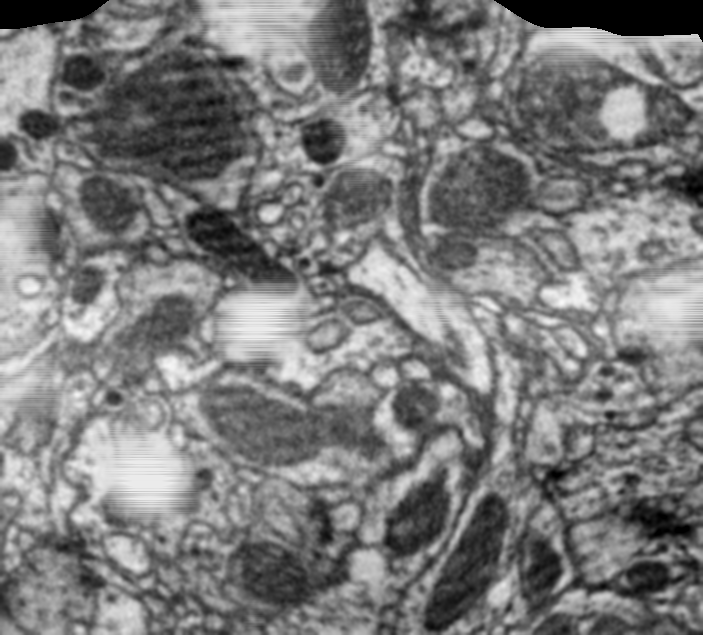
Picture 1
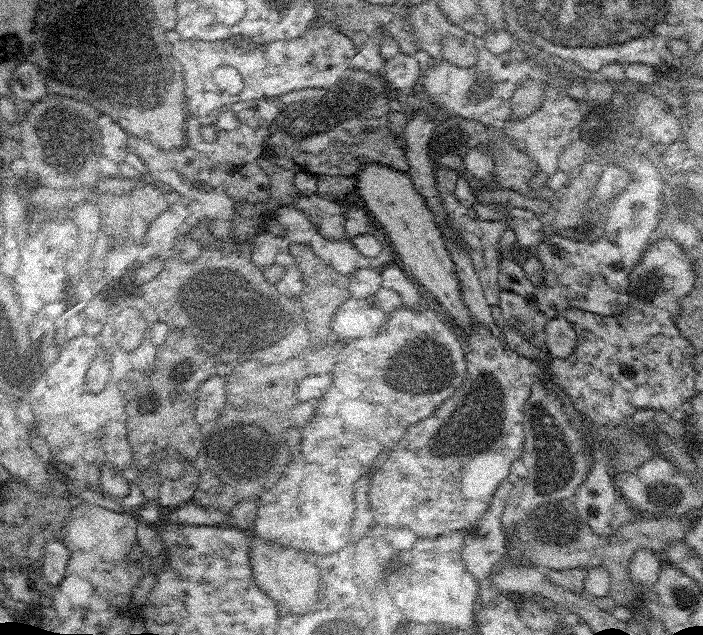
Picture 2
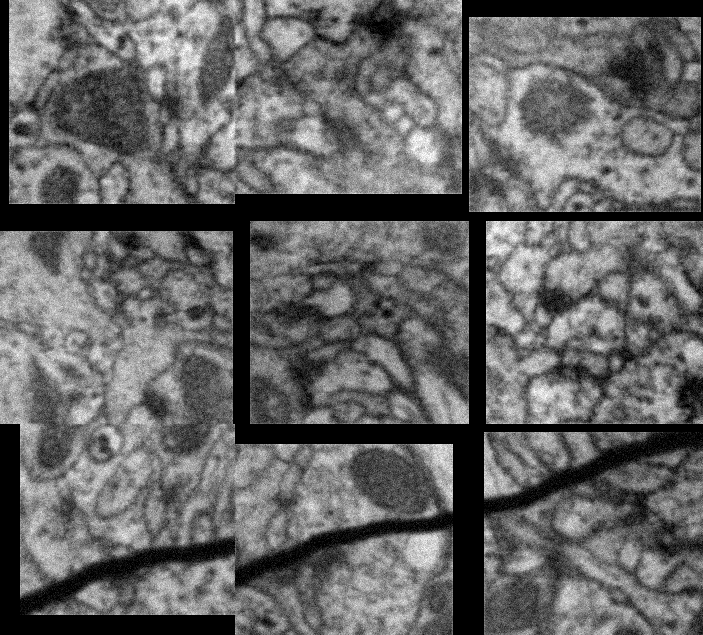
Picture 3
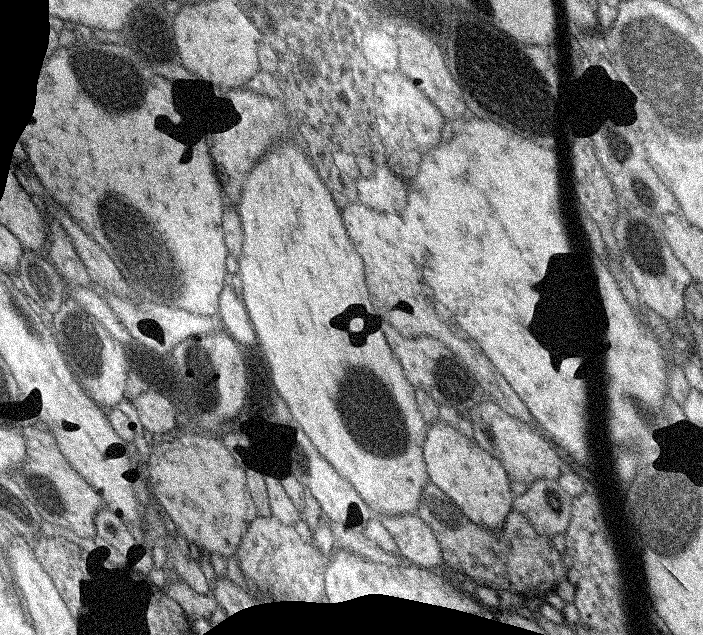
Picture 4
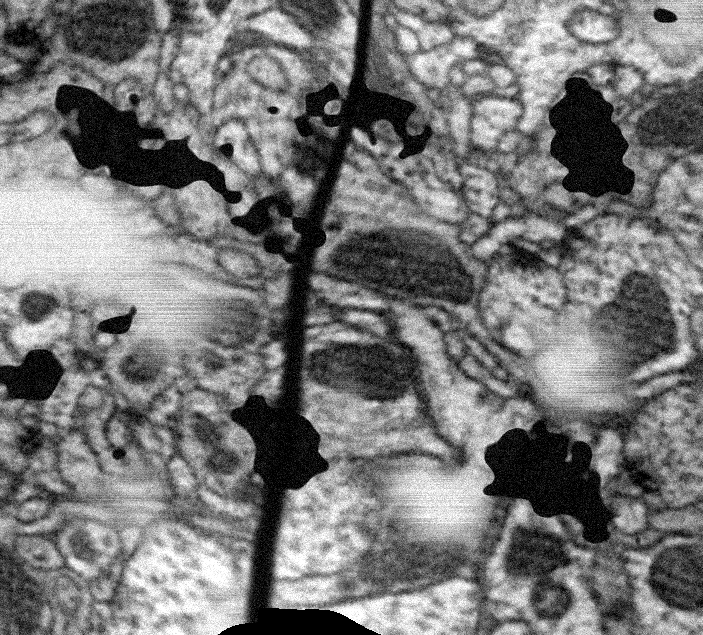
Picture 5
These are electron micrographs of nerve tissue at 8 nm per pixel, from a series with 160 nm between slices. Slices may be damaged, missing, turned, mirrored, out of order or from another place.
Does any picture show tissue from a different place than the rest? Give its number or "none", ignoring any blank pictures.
4

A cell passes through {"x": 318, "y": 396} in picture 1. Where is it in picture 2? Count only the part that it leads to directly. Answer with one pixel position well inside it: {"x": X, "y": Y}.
{"x": 324, "y": 290}

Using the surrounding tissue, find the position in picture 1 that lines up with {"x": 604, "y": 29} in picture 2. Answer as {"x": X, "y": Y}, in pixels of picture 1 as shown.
{"x": 615, "y": 133}

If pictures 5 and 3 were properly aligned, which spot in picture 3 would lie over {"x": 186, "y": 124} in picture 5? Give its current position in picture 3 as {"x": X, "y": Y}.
{"x": 167, "y": 237}

